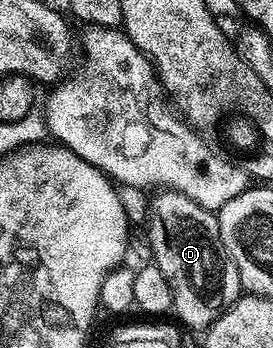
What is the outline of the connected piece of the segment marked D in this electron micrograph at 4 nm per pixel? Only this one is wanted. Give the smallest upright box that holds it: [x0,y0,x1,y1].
[146,188,242,332]

